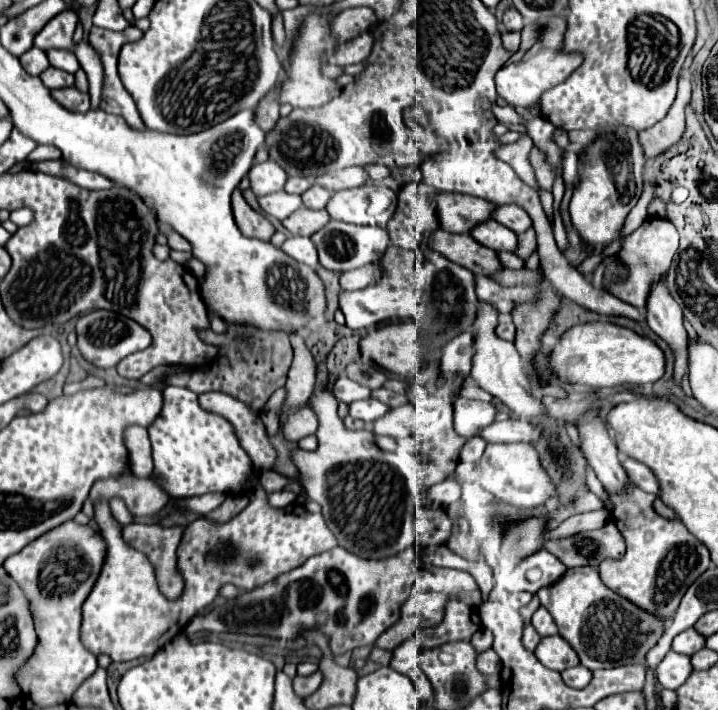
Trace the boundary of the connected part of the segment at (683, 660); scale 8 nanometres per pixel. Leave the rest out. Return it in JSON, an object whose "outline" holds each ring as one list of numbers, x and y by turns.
{"outline":[[670,650,664,656,664,660,656,666,656,678,668,690,680,688,686,682,686,678,690,676,690,672,692,672,690,658,682,656,682,654,674,652,674,650]]}

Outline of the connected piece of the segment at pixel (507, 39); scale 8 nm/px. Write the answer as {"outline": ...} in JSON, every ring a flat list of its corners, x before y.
{"outline":[[504,32,502,34,502,42,504,42,506,50,516,52,518,46,520,46,520,32]]}

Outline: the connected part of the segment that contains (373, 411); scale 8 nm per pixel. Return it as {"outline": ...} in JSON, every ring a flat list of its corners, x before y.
{"outline":[[366,398,366,400,358,400,358,402,352,402,348,406,348,414,352,418,360,418,364,420,366,424,372,424,378,416,384,416,388,412,388,406,382,404,380,400,374,400,374,398]]}

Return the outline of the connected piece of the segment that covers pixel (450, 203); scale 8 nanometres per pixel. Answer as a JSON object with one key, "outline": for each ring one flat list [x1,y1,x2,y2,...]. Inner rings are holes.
{"outline":[[438,192,436,196,430,196,436,204,436,216,440,228,454,234,466,234,476,224,492,218,494,204,488,200,456,194,456,192]]}

